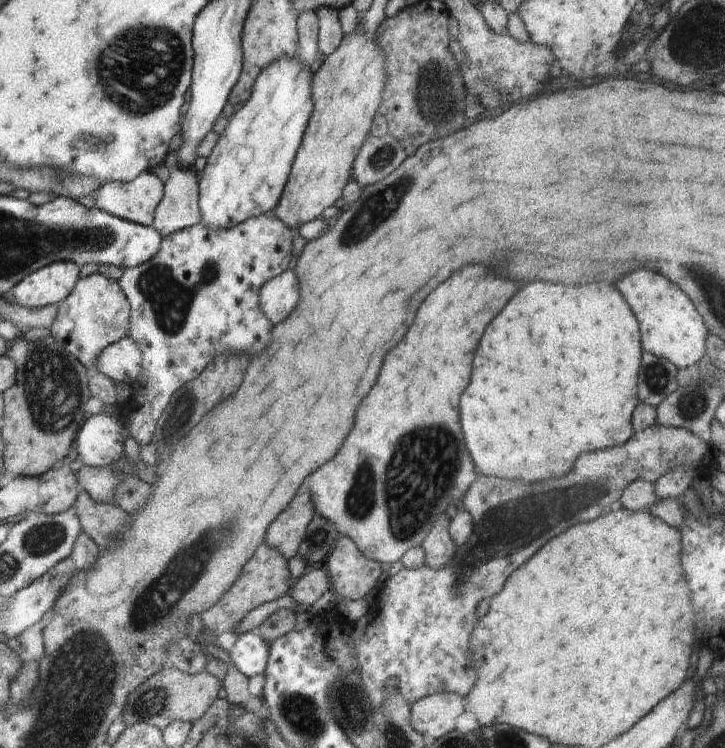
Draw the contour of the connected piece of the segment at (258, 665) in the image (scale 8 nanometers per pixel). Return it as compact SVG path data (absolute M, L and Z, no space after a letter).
M248 632L239 635L229 652L230 661L236 665L242 677L247 678L264 673L269 648L256 634Z

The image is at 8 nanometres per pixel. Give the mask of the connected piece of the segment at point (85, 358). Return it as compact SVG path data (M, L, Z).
M101 273L90 274L78 282L73 293L57 305L57 314L50 326L51 336L76 357L84 367L96 365L108 346L121 341L128 331L130 306L118 281Z

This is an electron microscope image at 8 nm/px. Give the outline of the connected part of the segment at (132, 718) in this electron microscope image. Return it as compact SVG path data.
M172 667L169 670L160 670L152 678L144 682L140 688L136 688L128 696L124 722L130 726L139 723L147 723L165 730L172 721L194 723L202 718L213 702L223 694L223 682L211 676L207 671L200 674L188 675Z

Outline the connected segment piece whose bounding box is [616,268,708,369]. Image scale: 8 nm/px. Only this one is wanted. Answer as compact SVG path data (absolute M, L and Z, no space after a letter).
M638 268L636 272L624 276L616 284L616 288L634 312L644 350L664 358L677 369L684 369L704 360L707 327L688 296L678 286L656 272Z

